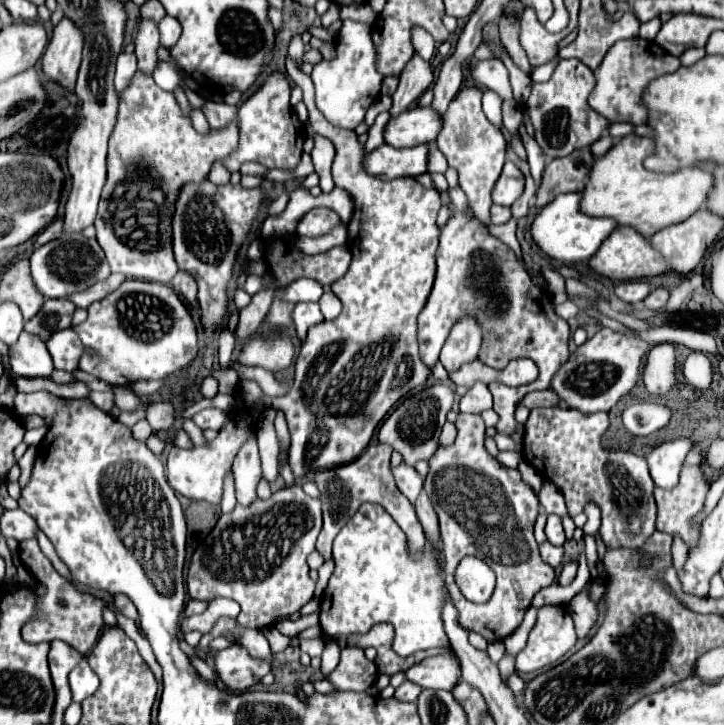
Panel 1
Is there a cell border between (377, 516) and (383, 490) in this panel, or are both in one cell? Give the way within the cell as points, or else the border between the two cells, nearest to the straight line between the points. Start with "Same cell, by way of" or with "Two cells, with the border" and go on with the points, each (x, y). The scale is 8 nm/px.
Two cells, with the border (340, 530), (363, 503), (376, 503), (383, 506), (385, 511), (391, 515), (397, 522), (397, 525), (405, 532), (407, 543)

